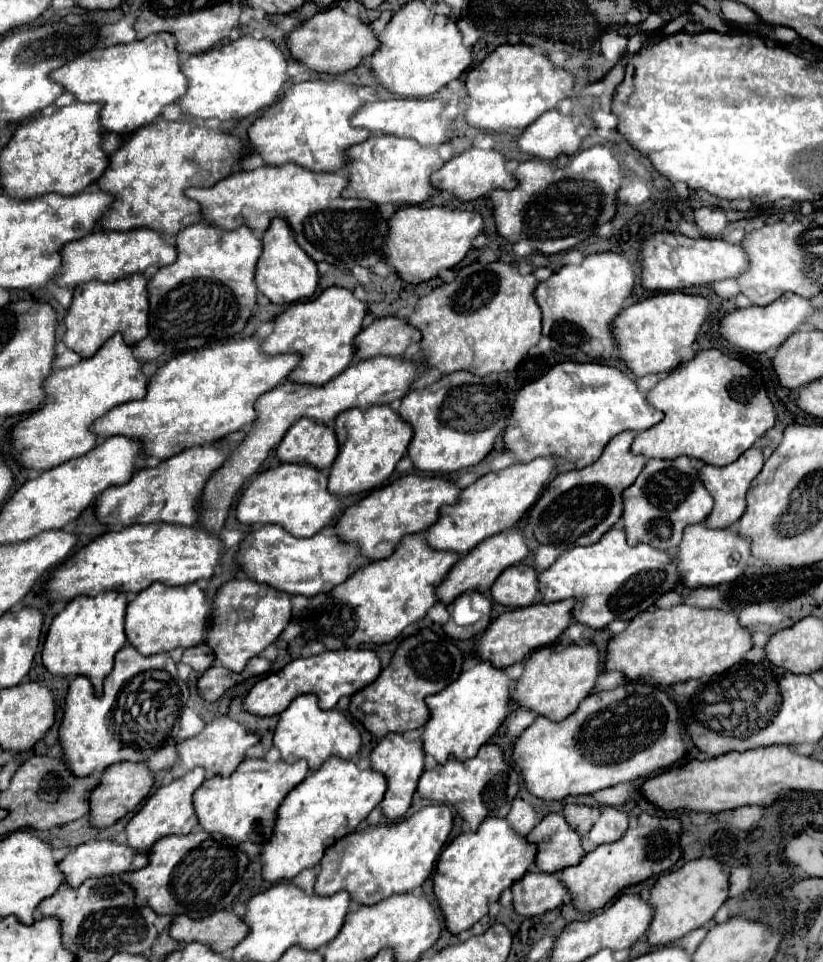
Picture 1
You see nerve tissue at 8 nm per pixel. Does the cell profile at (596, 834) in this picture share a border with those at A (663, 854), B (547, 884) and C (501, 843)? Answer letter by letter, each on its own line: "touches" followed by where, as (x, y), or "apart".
A: touches (616, 839)
B: apart
C: apart

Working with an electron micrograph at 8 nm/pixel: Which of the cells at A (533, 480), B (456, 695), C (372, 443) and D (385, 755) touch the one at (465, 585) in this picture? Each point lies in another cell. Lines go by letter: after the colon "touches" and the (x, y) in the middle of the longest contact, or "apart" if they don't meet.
A: touches (488, 537)
B: apart
C: apart
D: apart

